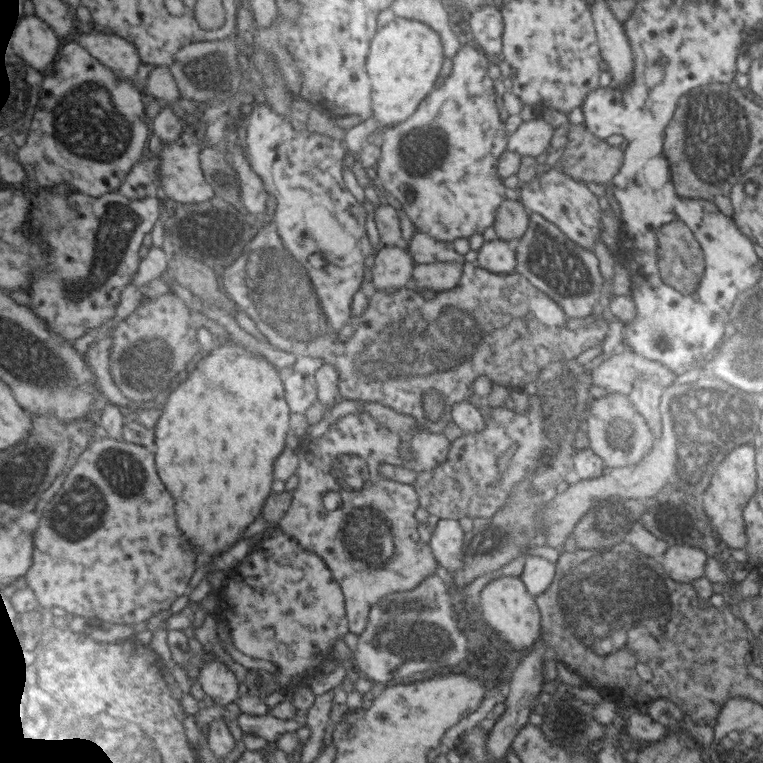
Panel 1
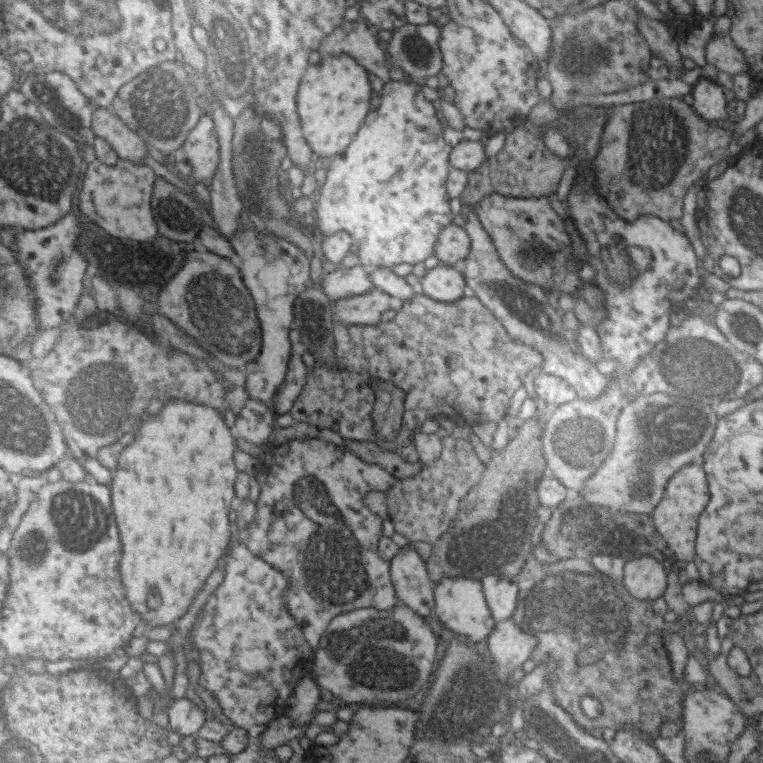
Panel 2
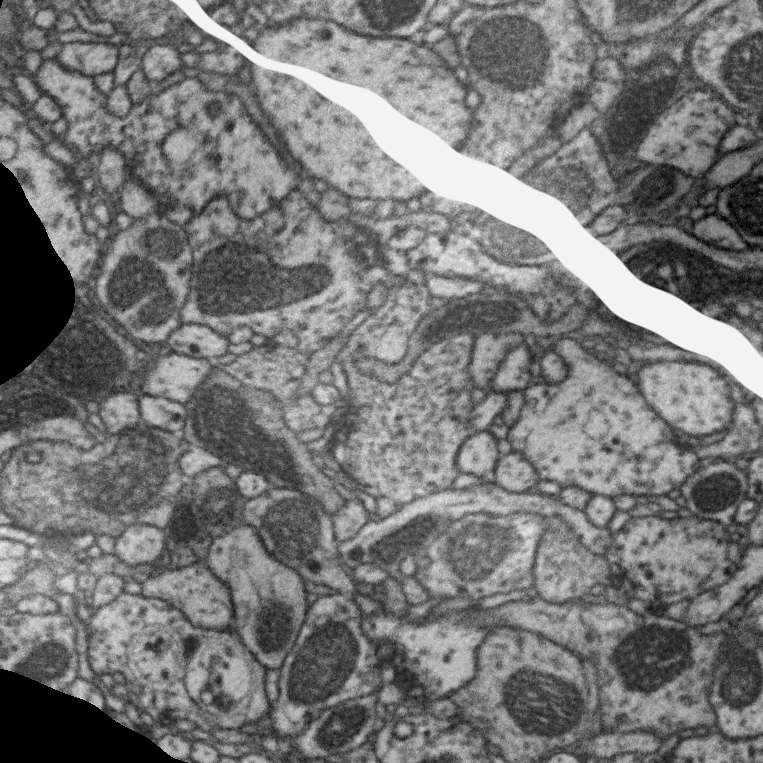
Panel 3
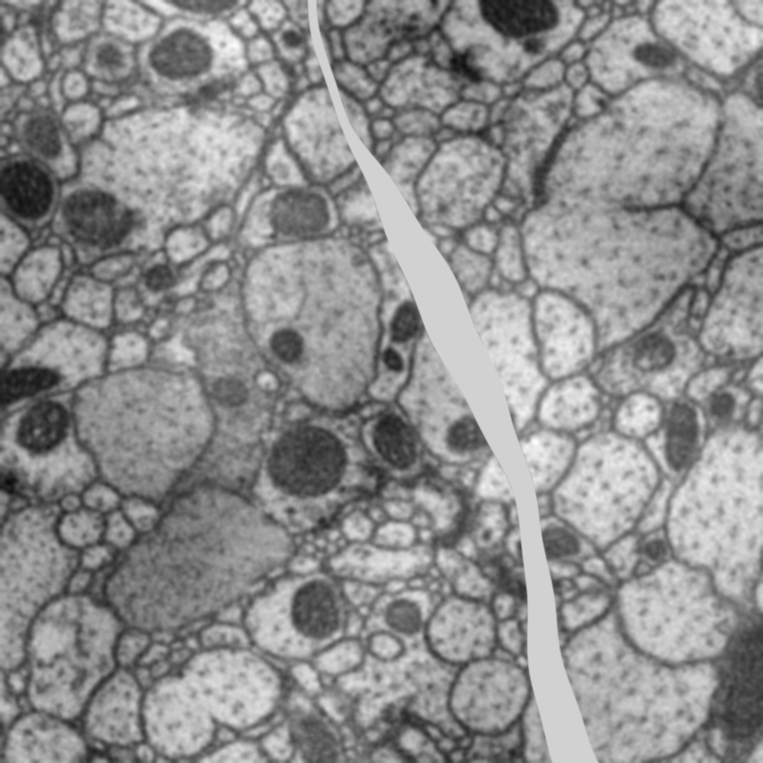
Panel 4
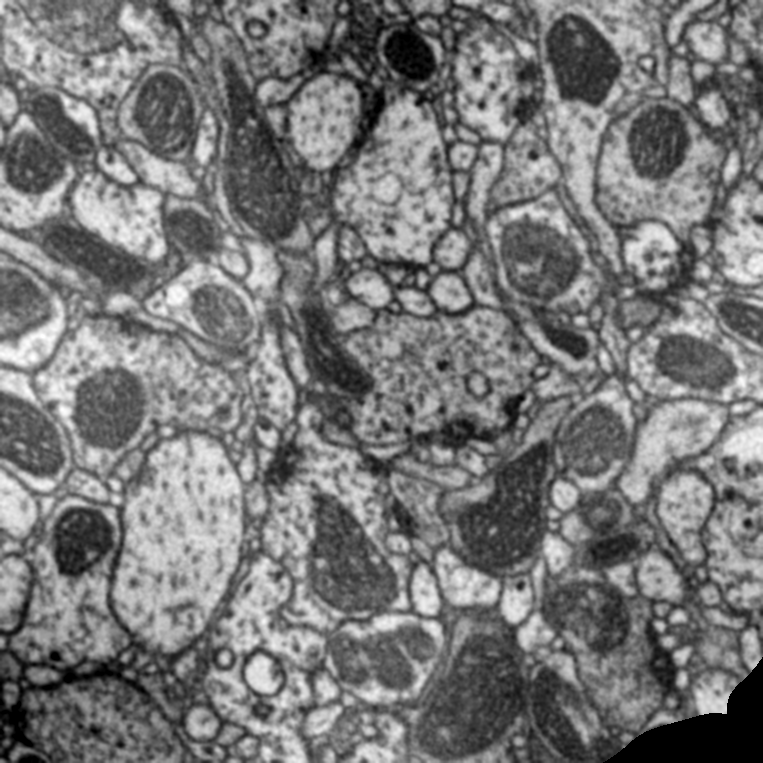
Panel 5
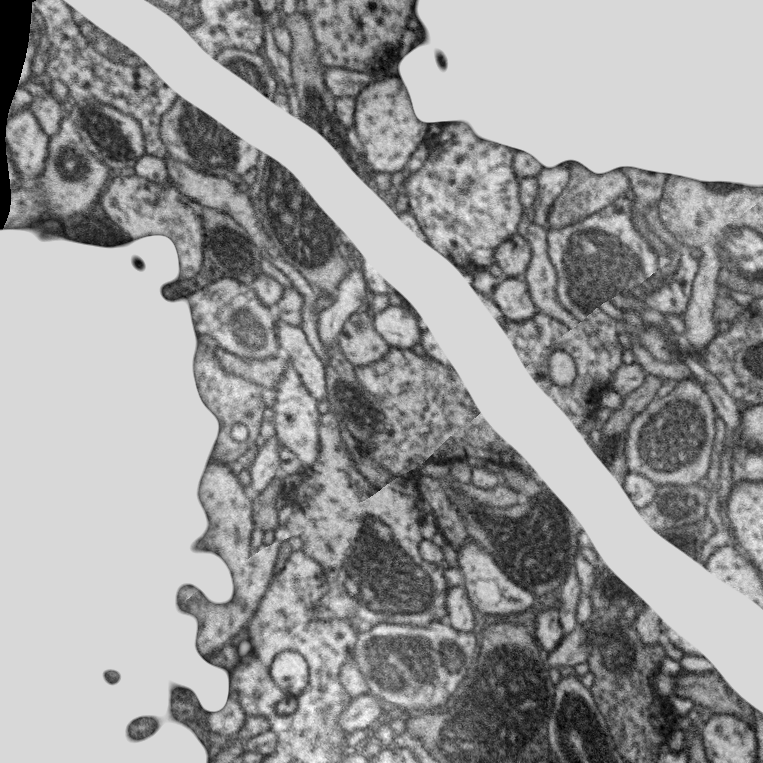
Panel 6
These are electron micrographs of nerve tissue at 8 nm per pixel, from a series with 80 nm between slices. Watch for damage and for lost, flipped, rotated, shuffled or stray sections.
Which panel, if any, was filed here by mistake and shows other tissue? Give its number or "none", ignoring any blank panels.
4

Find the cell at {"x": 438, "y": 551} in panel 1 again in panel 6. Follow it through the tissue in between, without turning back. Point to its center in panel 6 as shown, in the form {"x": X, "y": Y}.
{"x": 459, "y": 609}

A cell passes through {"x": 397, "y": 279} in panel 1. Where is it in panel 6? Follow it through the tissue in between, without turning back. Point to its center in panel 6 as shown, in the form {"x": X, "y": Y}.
{"x": 396, "y": 325}

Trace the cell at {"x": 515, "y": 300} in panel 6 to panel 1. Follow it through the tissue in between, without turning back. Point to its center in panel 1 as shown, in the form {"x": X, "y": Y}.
{"x": 496, "y": 255}

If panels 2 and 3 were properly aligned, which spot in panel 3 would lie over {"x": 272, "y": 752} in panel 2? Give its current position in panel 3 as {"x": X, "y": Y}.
{"x": 95, "y": 137}

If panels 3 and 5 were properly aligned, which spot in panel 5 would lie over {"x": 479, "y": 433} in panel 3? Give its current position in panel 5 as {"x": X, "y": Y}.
{"x": 426, "y": 294}

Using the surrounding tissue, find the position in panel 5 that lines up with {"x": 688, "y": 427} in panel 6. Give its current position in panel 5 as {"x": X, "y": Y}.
{"x": 613, "y": 430}

